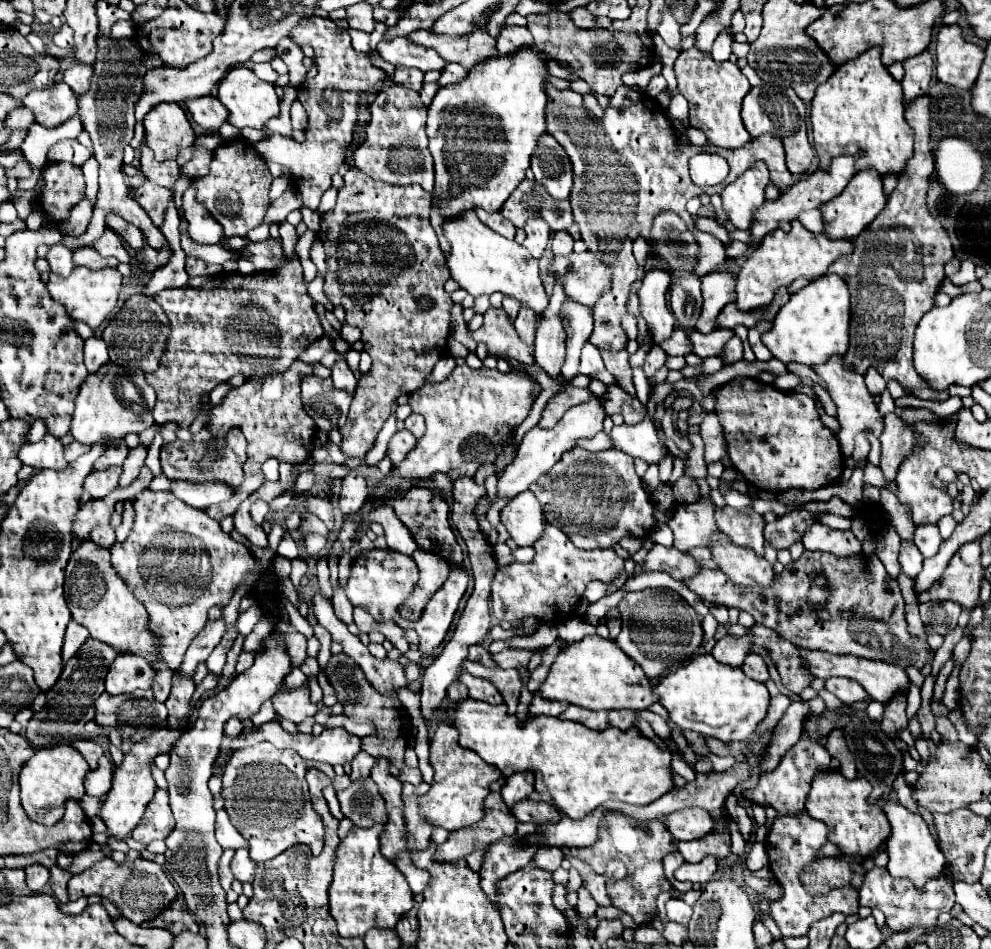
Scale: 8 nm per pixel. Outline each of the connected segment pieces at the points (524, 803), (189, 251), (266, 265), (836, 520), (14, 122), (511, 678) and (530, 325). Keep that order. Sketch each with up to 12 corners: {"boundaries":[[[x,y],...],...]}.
{"boundaries":[[[524,798],[512,806],[520,822],[560,820],[556,808]],[[181,216],[181,246],[187,257],[223,265],[236,261],[242,249],[226,251],[221,244],[200,245],[188,234]],[[278,240],[246,246],[242,258],[258,272],[276,270],[286,260]],[[834,514],[815,515],[817,522],[831,528],[850,530],[850,518]],[[28,108],[14,110],[4,128],[10,132],[28,128],[36,118]],[[466,660],[472,676],[490,680],[516,712],[520,676],[516,670],[492,670]],[[520,308],[514,328],[524,344],[534,344],[536,316]]]}

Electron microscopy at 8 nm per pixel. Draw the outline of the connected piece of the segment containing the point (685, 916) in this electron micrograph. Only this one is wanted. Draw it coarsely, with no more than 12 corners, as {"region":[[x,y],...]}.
{"region":[[678,898],[668,900],[670,922],[688,924],[692,908]]}

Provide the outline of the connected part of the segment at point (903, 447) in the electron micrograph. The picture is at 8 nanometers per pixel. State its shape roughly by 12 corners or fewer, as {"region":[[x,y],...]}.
{"region":[[884,416],[880,468],[896,478],[920,436],[900,416]]}

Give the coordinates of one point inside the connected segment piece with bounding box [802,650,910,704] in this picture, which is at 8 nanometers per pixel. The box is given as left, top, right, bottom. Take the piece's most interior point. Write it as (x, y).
(882, 681)

